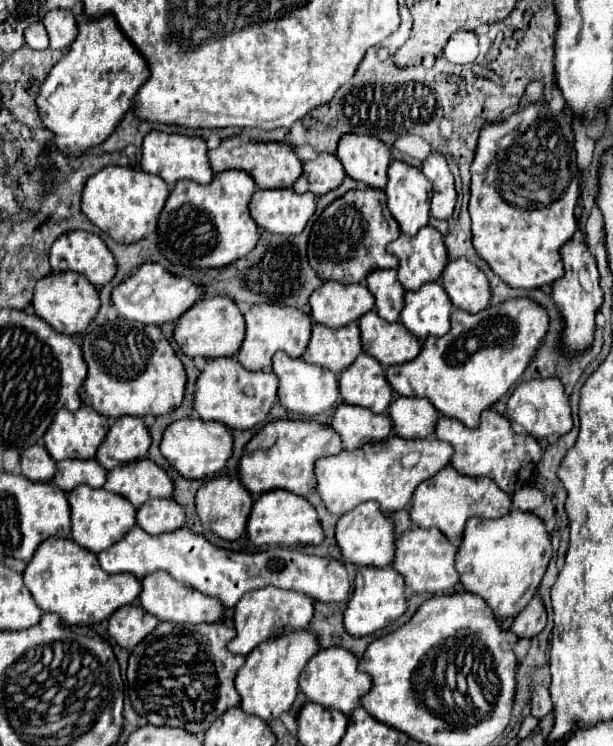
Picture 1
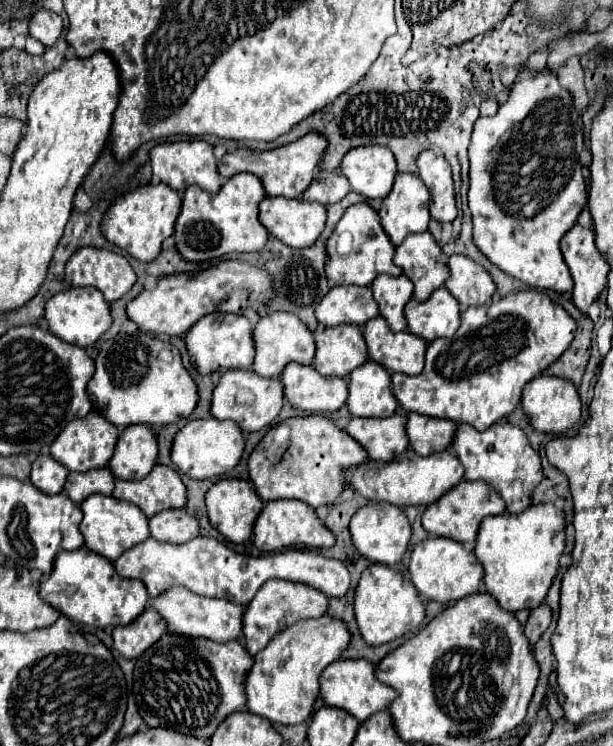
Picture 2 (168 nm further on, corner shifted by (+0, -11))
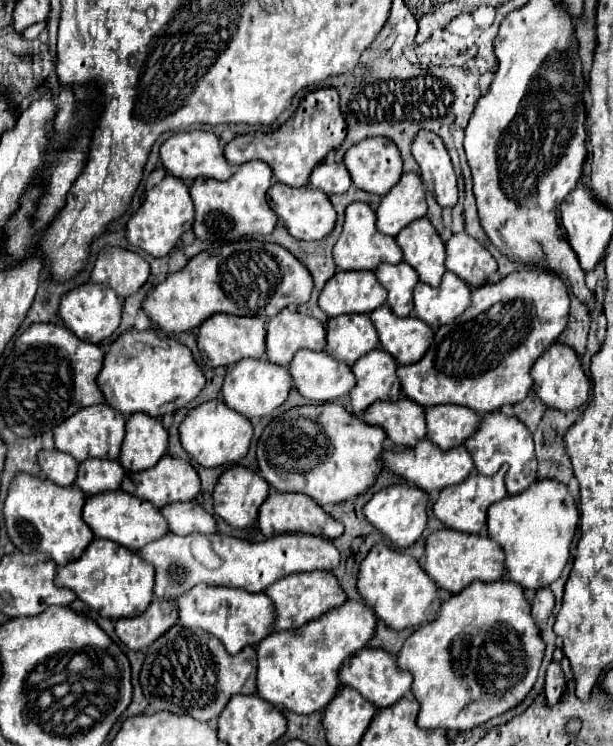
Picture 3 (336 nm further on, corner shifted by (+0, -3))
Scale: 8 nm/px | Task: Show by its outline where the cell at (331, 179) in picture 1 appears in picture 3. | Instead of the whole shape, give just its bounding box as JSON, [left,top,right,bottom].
[308,163,352,195]

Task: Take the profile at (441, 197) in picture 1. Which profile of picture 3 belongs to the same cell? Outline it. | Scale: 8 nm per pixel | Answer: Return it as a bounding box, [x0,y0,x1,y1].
[412,131,458,207]

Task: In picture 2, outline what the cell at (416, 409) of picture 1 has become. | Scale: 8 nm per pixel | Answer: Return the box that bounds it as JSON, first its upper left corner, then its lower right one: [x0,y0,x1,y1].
[408,413,458,455]

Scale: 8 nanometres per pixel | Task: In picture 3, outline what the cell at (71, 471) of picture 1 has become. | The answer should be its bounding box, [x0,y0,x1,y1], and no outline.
[76,459,124,495]

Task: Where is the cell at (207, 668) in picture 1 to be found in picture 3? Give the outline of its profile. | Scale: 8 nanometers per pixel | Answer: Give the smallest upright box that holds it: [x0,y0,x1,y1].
[140,625,256,723]

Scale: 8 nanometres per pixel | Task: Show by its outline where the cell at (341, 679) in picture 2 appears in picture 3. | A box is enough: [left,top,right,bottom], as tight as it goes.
[338,647,412,709]

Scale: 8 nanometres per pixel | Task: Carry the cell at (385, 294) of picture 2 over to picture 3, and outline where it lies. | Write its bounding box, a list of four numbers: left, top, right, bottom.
[376,263,418,317]

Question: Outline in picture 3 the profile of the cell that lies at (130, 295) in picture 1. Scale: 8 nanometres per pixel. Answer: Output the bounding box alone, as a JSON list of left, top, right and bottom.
[142,239,310,333]

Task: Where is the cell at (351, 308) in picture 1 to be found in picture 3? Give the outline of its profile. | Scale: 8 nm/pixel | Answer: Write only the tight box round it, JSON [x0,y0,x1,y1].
[320,271,386,317]

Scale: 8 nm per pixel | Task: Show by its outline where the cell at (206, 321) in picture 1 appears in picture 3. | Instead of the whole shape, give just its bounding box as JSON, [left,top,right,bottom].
[198,313,266,367]

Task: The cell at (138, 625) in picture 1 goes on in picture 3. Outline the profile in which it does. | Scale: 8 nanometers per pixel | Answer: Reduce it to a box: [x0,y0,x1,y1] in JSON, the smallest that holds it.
[116,599,178,651]

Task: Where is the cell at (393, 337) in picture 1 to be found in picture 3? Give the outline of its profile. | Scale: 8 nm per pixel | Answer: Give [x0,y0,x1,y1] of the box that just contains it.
[370,305,432,365]

